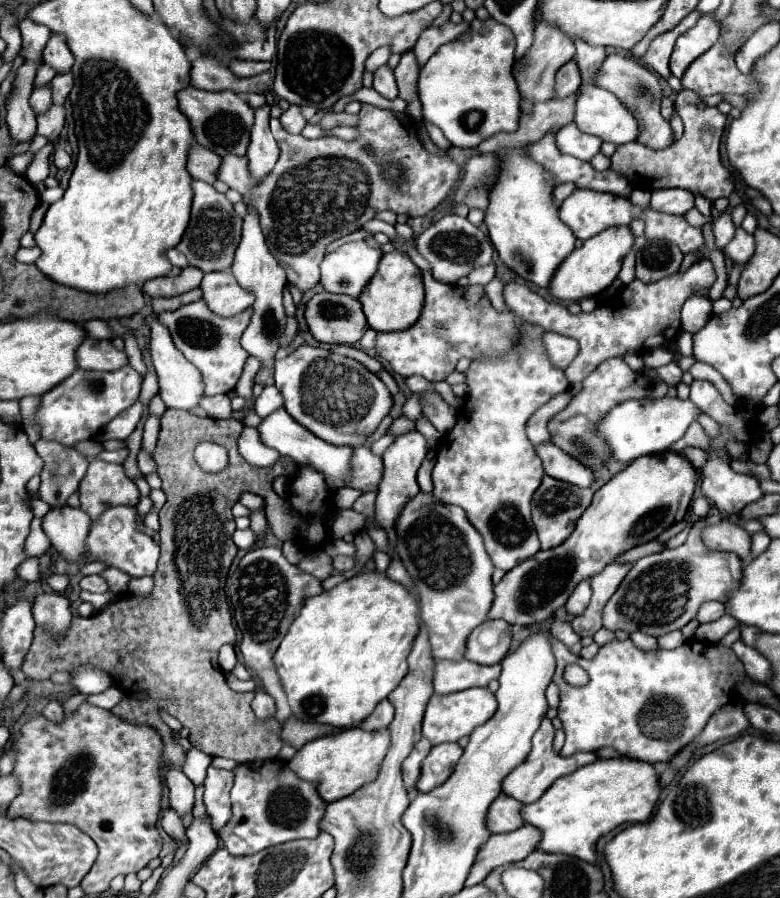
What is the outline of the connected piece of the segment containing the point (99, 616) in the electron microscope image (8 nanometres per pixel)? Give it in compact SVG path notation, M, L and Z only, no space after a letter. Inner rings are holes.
M167 408L161 416L161 430L157 448L153 452L153 460L157 462L159 478L163 480L163 492L167 496L165 506L159 512L159 524L161 524L161 558L159 568L153 574L153 590L149 596L137 596L137 594L119 594L113 604L99 610L95 616L89 618L73 618L73 624L59 642L47 642L47 634L43 630L35 630L35 640L31 644L31 650L25 656L23 672L33 680L47 680L57 670L73 672L79 666L89 666L107 672L113 682L123 690L123 700L111 710L115 716L127 720L127 722L139 722L139 724L151 724L163 734L163 760L166 764L183 768L185 764L185 750L173 740L173 730L163 722L161 710L175 716L185 728L189 728L189 742L203 748L209 756L223 756L237 762L251 762L251 760L271 760L277 756L283 742L279 740L279 722L275 718L271 720L257 720L257 716L251 710L253 694L239 694L233 692L227 682L225 674L217 664L217 654L223 644L237 644L237 634L231 622L229 604L223 592L229 566L237 554L237 546L233 542L235 532L235 520L231 514L233 504L239 500L241 490L249 490L253 494L263 496L267 508L271 508L271 514L275 510L275 520L271 516L271 528L275 530L289 530L285 536L277 536L279 540L291 540L295 538L297 528L303 526L299 516L291 512L291 506L273 492L271 484L277 476L285 476L291 472L295 476L299 472L299 466L291 458L279 458L279 462L271 468L255 468L243 460L237 452L237 438L243 432L243 424L237 420L215 420L215 418L201 418L193 416L189 412L179 412L175 408ZM209 440L215 444L221 444L229 452L229 466L223 472L207 474L203 472L195 460L193 460L193 448L201 442Z

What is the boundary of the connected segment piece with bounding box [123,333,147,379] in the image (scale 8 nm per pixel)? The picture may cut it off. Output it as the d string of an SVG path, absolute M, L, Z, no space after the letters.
M128 333L123 337L125 342L124 351L129 358L129 365L145 378L147 367L143 361L141 350L139 349L136 337L133 333Z

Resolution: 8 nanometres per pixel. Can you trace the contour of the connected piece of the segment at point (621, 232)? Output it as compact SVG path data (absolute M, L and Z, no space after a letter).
M629 226L607 228L607 230L599 232L597 236L585 240L583 246L573 250L567 256L567 260L563 260L563 264L557 268L557 272L551 280L549 292L555 298L567 300L567 302L577 302L581 298L589 298L589 296L603 292L617 278L617 274L621 270L621 262L633 248L633 242L635 242L635 236L631 234Z

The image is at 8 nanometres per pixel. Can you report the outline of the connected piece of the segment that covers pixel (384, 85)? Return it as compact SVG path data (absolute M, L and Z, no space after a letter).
M387 64L375 70L373 88L375 88L383 98L387 98L387 100L397 98L399 90L397 90L397 84L395 84L395 78L393 78L393 70L391 70Z

